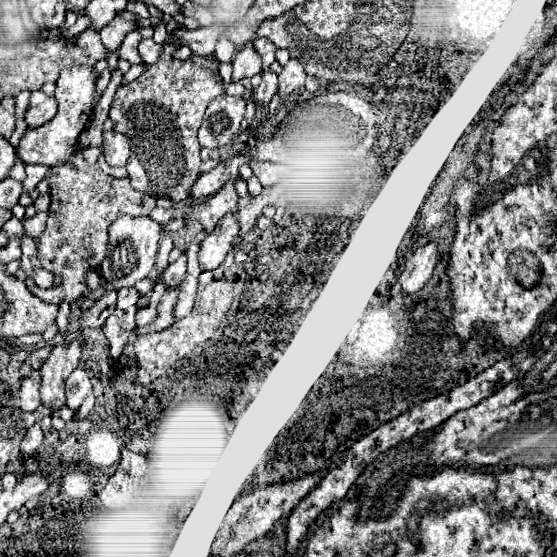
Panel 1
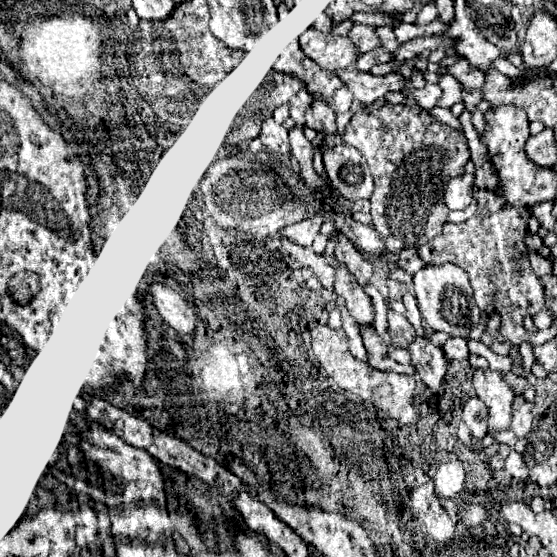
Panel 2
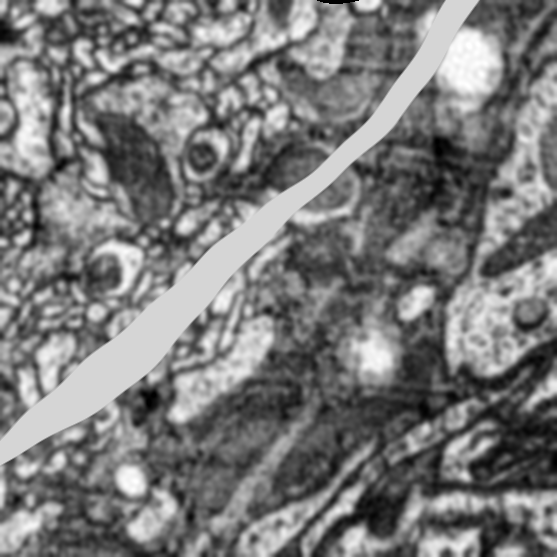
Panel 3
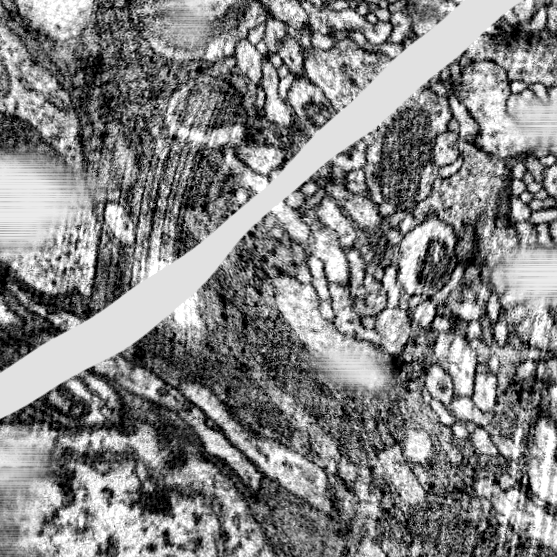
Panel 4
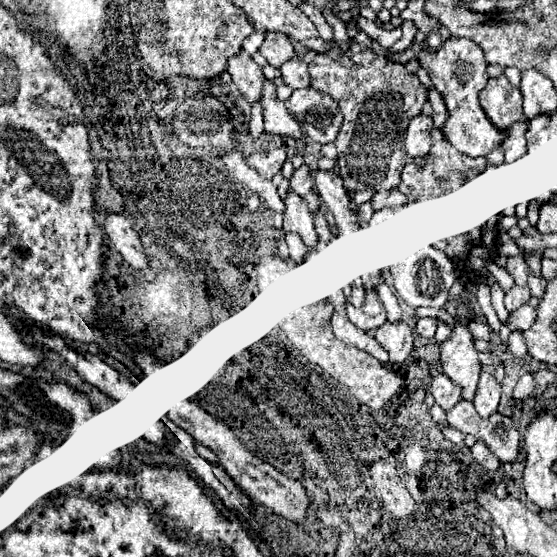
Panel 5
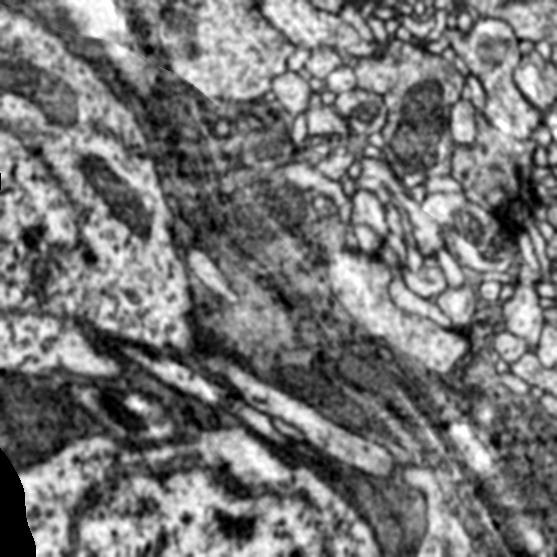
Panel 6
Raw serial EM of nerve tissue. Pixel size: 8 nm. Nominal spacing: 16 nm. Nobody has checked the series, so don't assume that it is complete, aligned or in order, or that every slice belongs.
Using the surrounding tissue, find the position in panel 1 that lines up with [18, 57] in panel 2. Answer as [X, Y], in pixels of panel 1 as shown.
[548, 24]

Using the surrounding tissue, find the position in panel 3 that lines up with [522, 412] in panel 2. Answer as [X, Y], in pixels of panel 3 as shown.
[26, 378]

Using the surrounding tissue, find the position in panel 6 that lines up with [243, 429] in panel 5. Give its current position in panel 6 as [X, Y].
[322, 405]

